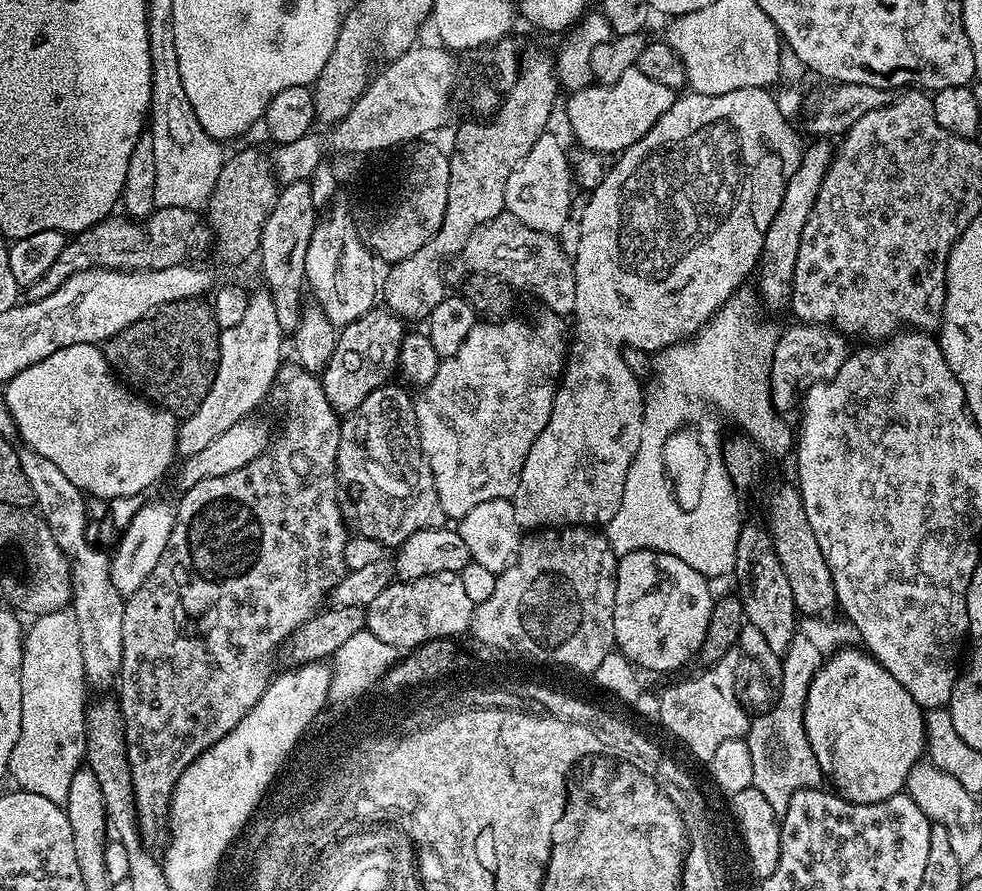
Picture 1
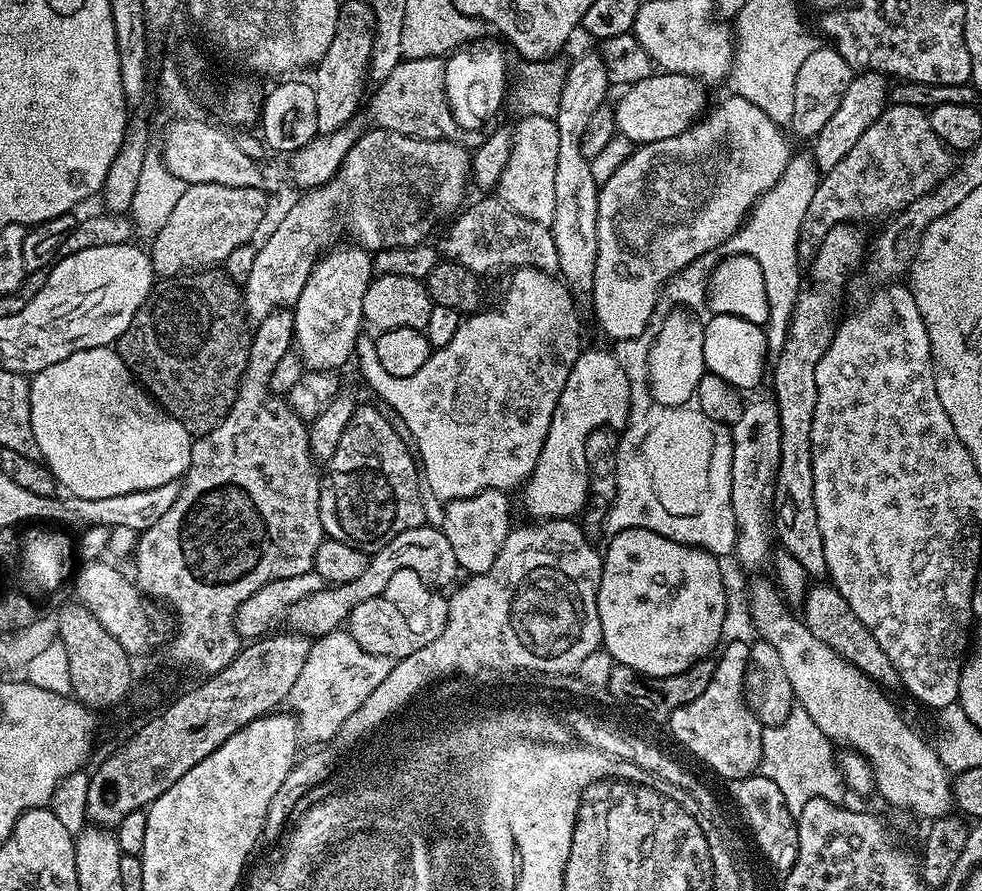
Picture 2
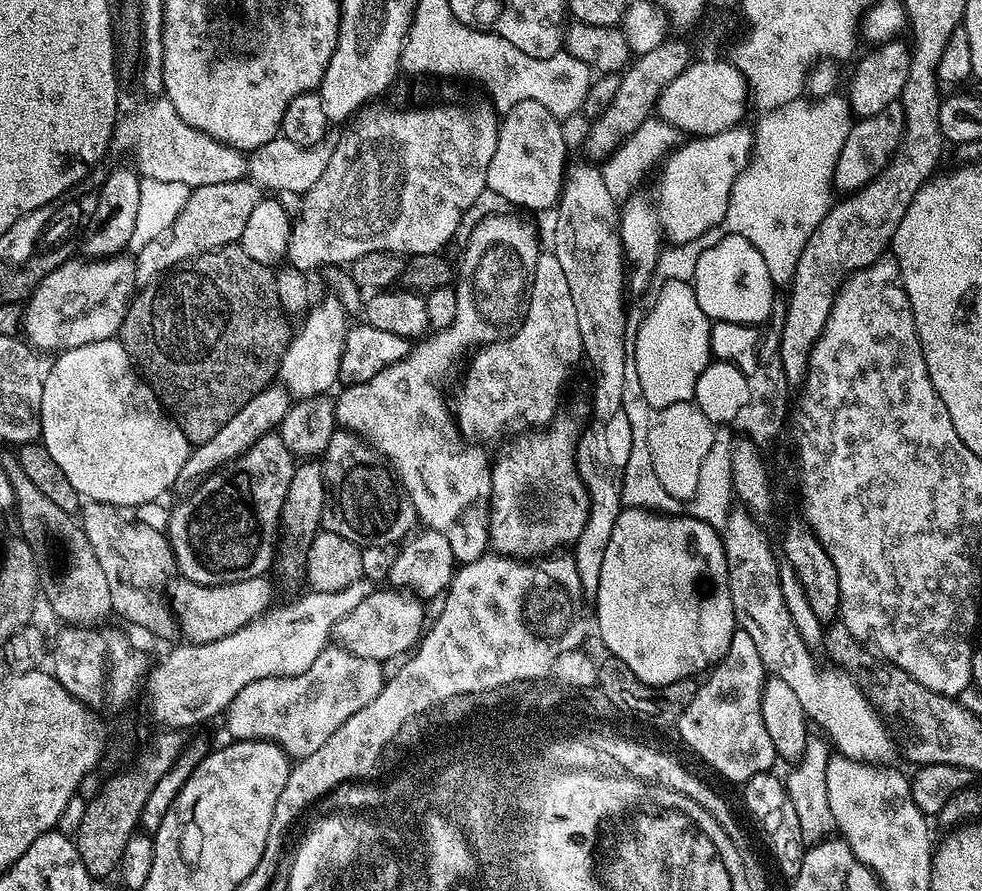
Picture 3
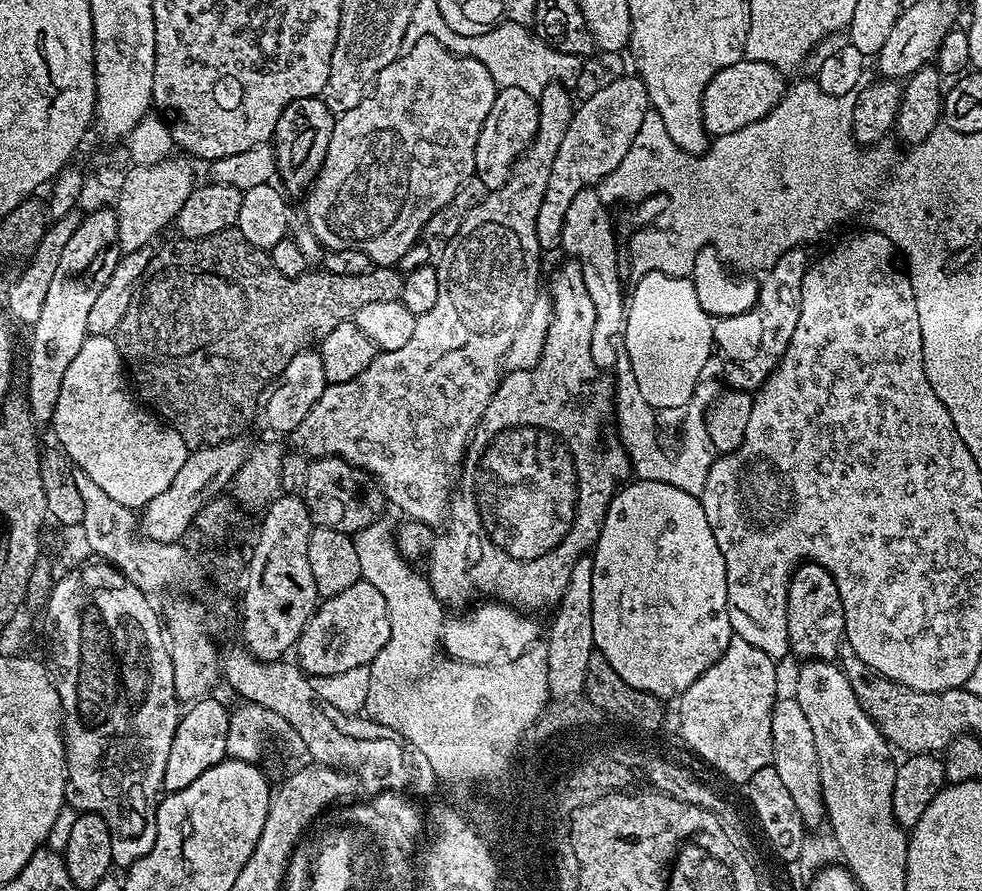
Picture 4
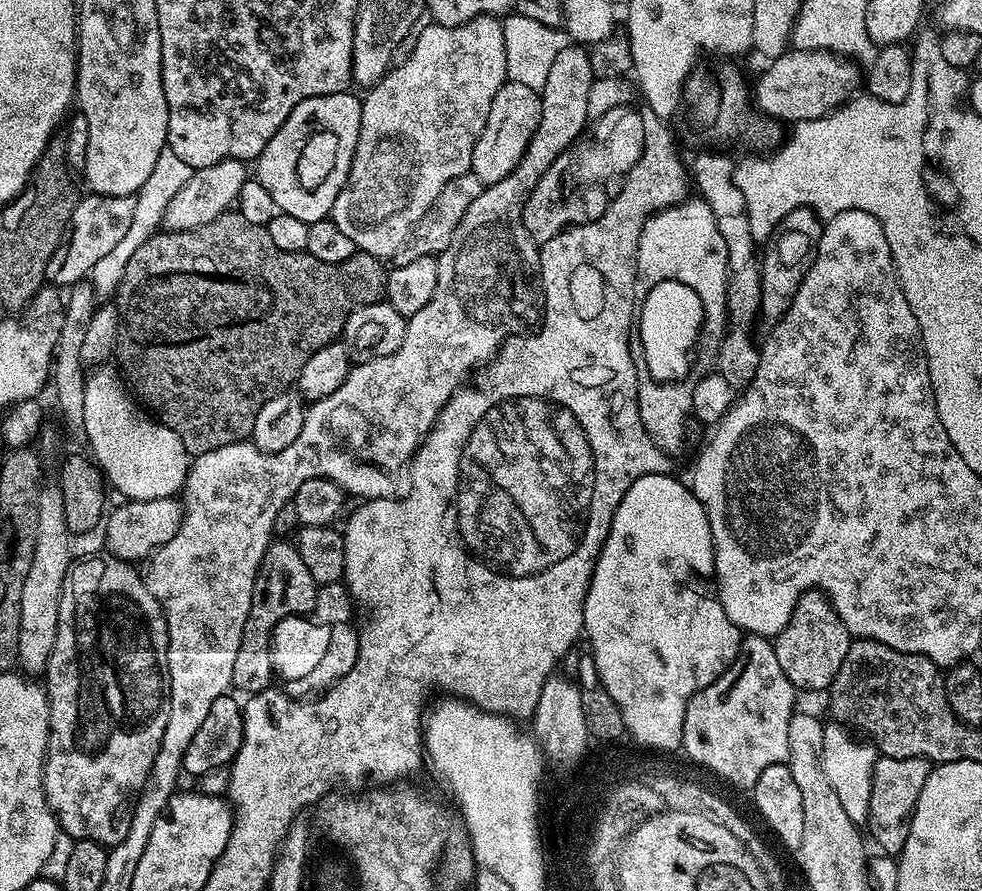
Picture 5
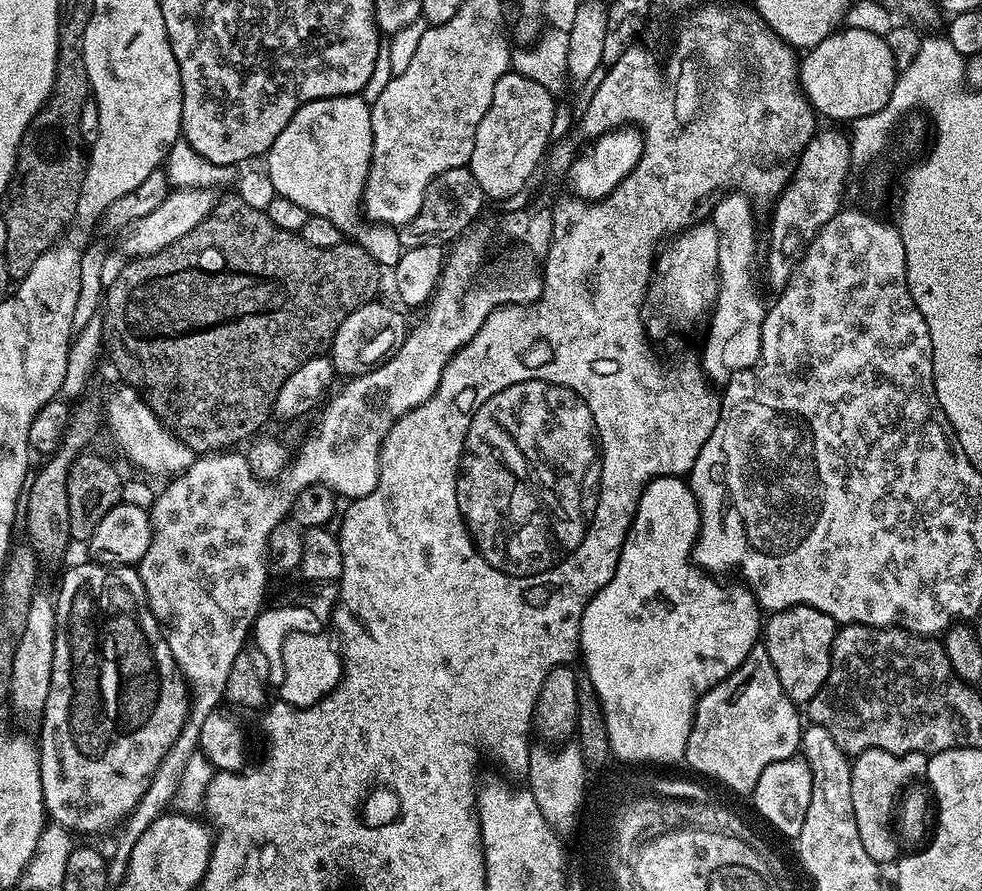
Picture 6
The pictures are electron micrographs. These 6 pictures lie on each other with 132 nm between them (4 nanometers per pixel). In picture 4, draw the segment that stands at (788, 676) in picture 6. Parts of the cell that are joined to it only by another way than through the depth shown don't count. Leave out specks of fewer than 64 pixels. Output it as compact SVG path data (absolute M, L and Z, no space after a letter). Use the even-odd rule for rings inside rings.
M807 563L804 565L801 565L797 572L795 573L795 576L792 580L792 587L788 589L788 622L790 625L790 640L791 643L794 645L794 652L797 652L800 656L810 656L806 658L811 658L813 661L827 661L832 662L837 659L835 657L840 652L840 647L845 647L846 644L846 633L848 631L848 614L844 610L844 599L842 598L842 594L838 590L838 586L836 585L836 580L833 578L833 576L824 569L823 566L820 564L814 564L814 563Z

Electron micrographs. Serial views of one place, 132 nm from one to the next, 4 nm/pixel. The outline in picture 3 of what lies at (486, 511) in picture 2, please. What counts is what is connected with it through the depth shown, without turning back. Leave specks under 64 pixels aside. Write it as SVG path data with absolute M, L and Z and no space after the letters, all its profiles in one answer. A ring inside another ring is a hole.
M513 214L503 215L485 215L483 218L477 219L478 222L472 228L472 233L468 236L468 245L464 248L464 257L460 260L460 268L458 264L458 275L454 280L454 291L456 294L456 317L450 326L433 331L431 334L425 335L419 341L420 344L408 351L405 356L398 362L394 362L394 366L386 366L386 370L382 370L378 374L374 374L374 378L370 378L361 384L350 384L343 389L344 393L340 397L336 396L335 403L335 423L339 425L345 432L352 432L355 436L360 437L364 443L370 445L375 452L379 452L384 457L385 461L390 465L399 487L402 489L403 495L412 503L412 509L416 511L416 519L425 529L441 532L446 537L450 544L450 550L454 554L457 565L469 564L474 562L480 556L485 555L489 551L490 545L488 543L488 521L485 513L479 512L478 509L472 508L480 499L485 499L486 489L490 484L490 468L486 463L484 465L484 456L476 448L467 448L464 444L452 445L452 440L448 437L448 424L450 428L450 404L444 401L444 396L440 393L440 383L444 380L444 375L452 368L452 363L463 354L467 353L473 346L483 346L492 344L496 340L502 340L515 329L516 325L520 323L528 302L528 290L532 283L532 267L536 265L536 259L540 256L542 248L541 245L536 245L536 238L531 230Z

